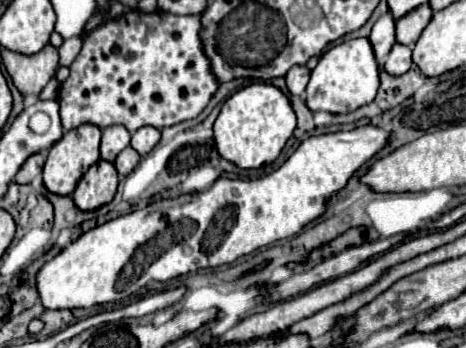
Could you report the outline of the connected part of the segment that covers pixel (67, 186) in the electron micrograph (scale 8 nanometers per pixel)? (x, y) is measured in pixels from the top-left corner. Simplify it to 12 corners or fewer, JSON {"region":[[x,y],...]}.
{"region":[[83,125],[51,147],[43,183],[71,195],[99,161],[101,131]]}

